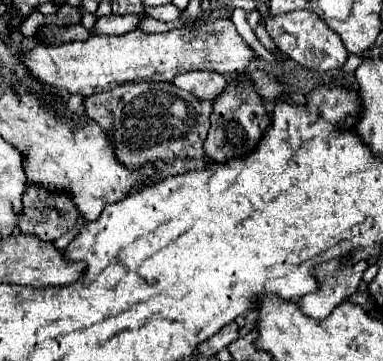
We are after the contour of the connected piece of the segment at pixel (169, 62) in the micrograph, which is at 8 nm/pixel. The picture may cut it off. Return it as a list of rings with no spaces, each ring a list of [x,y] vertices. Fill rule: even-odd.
[[[230,18],[222,20],[210,20],[200,26],[186,26],[186,28],[176,28],[170,32],[162,34],[146,34],[142,30],[134,30],[122,36],[92,36],[86,42],[68,42],[60,46],[36,46],[32,52],[22,54],[20,62],[28,66],[28,72],[54,88],[66,88],[70,92],[78,92],[82,96],[92,96],[98,92],[108,92],[116,86],[122,86],[126,82],[172,82],[172,78],[180,72],[188,70],[210,70],[210,72],[220,72],[220,74],[242,74],[248,64],[256,58],[254,50],[244,42],[244,38],[236,32],[236,26],[232,24]]]

